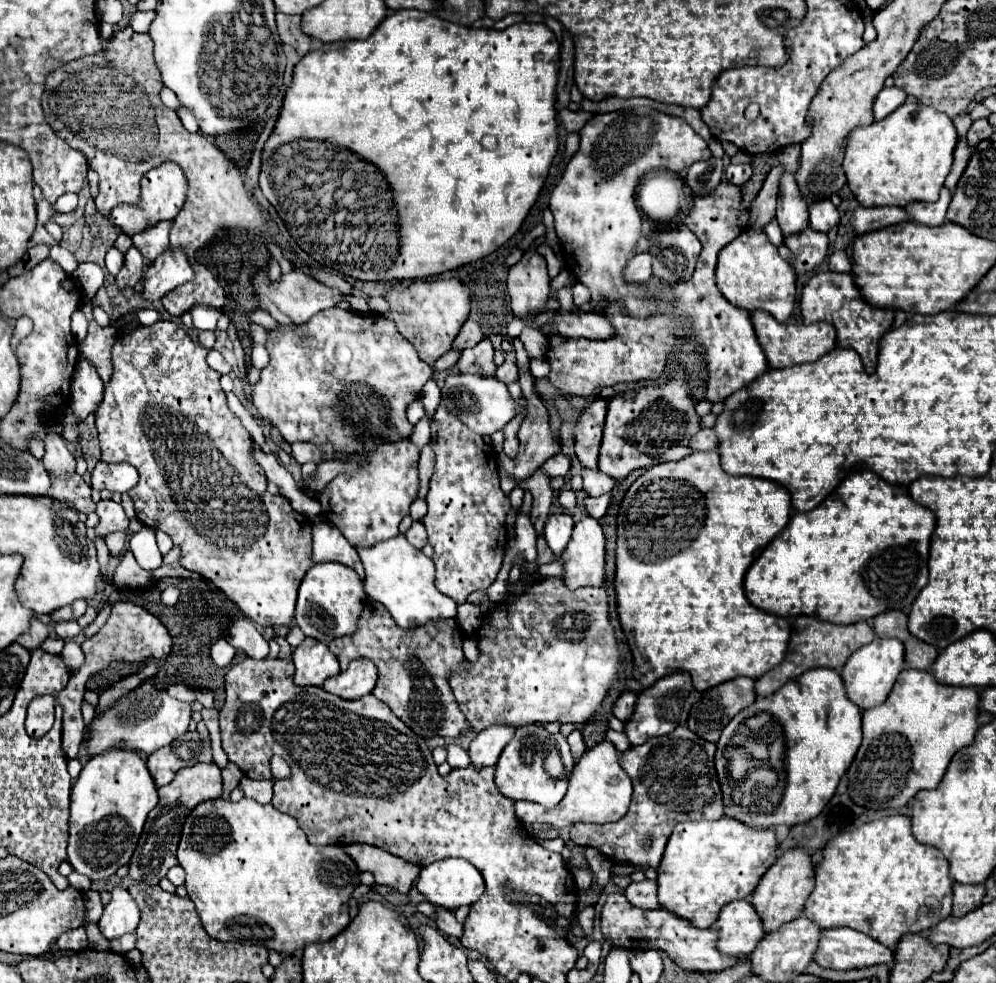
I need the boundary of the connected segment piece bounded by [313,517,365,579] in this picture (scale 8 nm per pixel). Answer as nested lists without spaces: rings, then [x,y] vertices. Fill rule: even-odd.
[[[321,517],[313,519],[313,561],[337,561],[355,569],[361,579],[365,577],[357,549],[341,535],[333,523]]]

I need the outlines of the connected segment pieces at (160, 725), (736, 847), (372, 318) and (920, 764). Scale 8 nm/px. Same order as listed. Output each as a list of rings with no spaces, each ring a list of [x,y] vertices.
[[[141,683],[135,691],[121,697],[111,709],[95,715],[89,727],[89,755],[103,753],[111,745],[131,747],[143,755],[151,755],[155,749],[169,745],[181,737],[191,723],[193,703],[183,703],[169,697],[165,691],[153,691],[151,683]]]
[[[731,817],[681,823],[673,829],[657,869],[659,903],[699,929],[711,927],[727,903],[745,899],[755,891],[765,871],[775,863],[777,847],[775,827],[753,829]]]
[[[333,307],[317,313],[307,325],[269,331],[265,347],[271,361],[261,371],[259,383],[253,385],[253,405],[269,425],[279,429],[289,445],[295,445],[297,441],[313,443],[319,449],[331,445],[341,455],[355,455],[359,451],[375,449],[381,443],[401,441],[413,433],[405,409],[421,397],[421,389],[433,369],[417,357],[413,345],[397,333],[397,327],[387,317],[371,313],[355,315],[353,311]]]
[[[903,669],[893,685],[889,697],[863,713],[863,743],[851,763],[849,775],[849,797],[863,807],[903,807],[907,805],[917,791],[935,789],[945,775],[945,769],[951,757],[975,741],[979,713],[979,693],[975,687],[953,687],[941,685],[931,671]]]

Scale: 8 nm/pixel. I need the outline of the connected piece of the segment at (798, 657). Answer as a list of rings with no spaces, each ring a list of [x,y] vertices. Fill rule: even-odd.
[[[801,615],[801,617],[793,619],[789,651],[787,651],[783,663],[777,665],[775,669],[767,671],[761,679],[757,679],[755,693],[771,695],[775,689],[779,689],[781,685],[785,685],[791,679],[797,679],[801,673],[805,673],[813,667],[831,667],[839,673],[855,649],[859,649],[875,639],[871,629],[873,627],[863,619],[853,625],[835,625],[835,623],[827,623],[827,621],[821,621],[819,617],[809,617],[809,615]]]

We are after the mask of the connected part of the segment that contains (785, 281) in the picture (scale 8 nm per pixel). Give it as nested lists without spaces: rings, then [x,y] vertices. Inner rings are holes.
[[[745,229],[737,239],[733,239],[729,245],[725,245],[719,253],[717,269],[717,287],[723,293],[723,297],[745,311],[765,309],[771,313],[777,321],[787,321],[795,307],[795,271],[793,267],[779,257],[777,247],[773,247],[763,231],[757,229]]]

